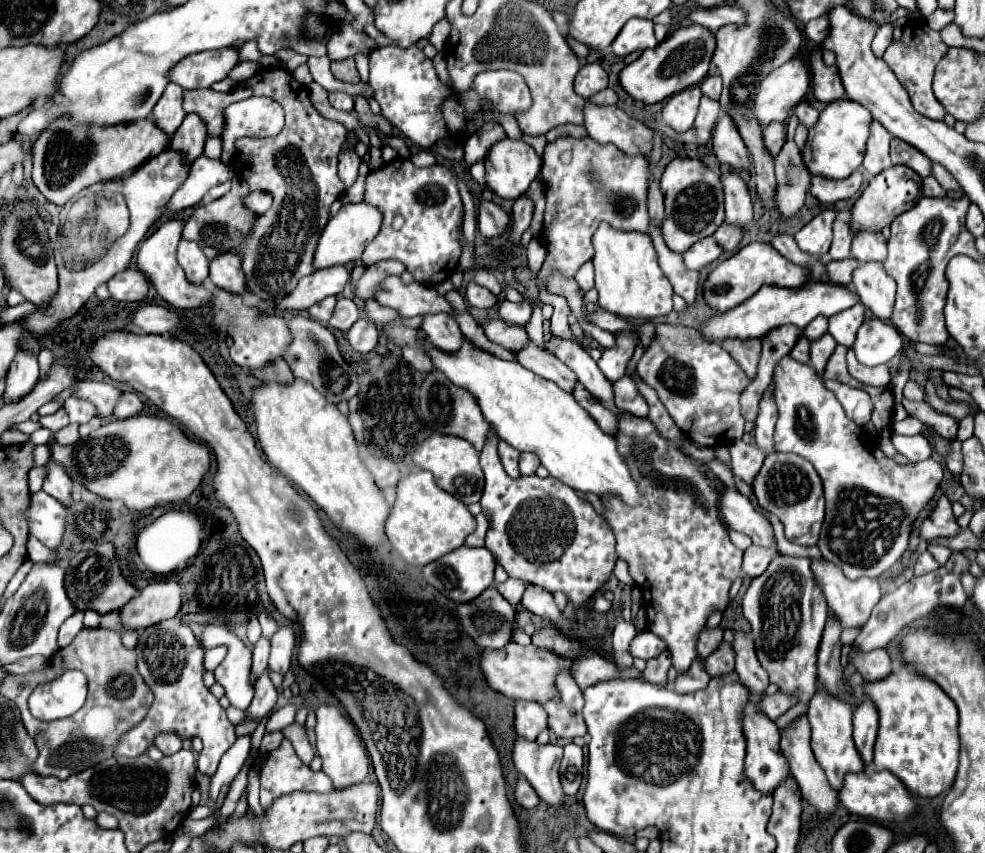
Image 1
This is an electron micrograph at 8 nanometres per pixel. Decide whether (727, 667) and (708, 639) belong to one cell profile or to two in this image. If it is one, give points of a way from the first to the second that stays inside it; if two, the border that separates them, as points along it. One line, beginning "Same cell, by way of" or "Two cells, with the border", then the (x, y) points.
Two cells, with the border (704, 660), (709, 655), (711, 655), (712, 652), (715, 652), (716, 648), (718, 648), (718, 646), (724, 641)

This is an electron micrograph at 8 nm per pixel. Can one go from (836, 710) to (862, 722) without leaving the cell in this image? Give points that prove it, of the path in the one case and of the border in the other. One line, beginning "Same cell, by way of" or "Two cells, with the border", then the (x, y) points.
Two cells, with the border (854, 708), (852, 718), (854, 744), (857, 748), (857, 751), (859, 751), (860, 753), (860, 758), (863, 758), (864, 764), (868, 768)

